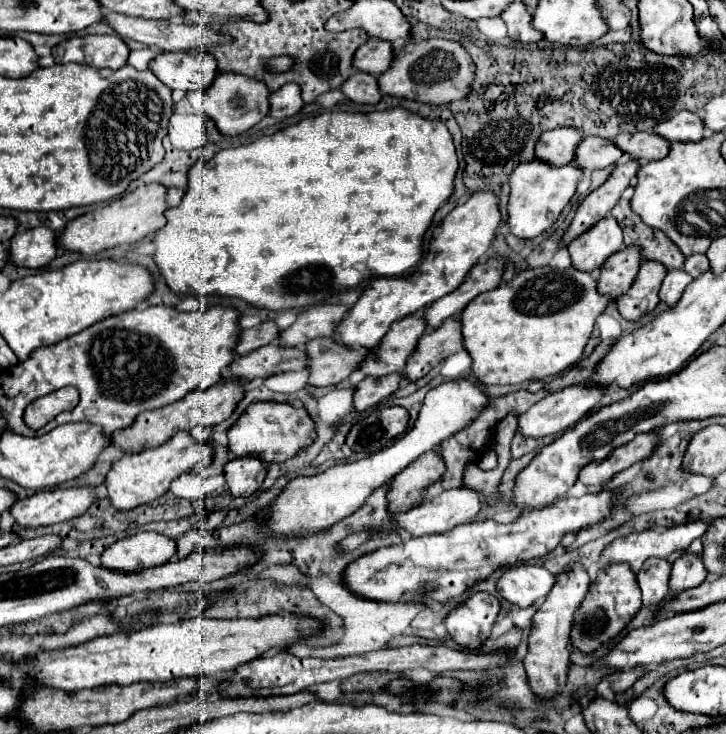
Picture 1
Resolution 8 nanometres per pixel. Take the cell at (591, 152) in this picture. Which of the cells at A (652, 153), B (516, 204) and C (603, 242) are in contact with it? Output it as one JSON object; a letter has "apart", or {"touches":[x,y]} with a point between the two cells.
{"A":{"touches":[618,146]},"B":{"touches":[577,165]},"C":"apart"}

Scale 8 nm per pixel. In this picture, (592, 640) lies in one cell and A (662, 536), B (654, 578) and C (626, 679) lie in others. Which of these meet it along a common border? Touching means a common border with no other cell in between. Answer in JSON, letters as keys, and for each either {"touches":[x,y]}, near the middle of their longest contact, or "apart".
{"A":{"touches":[619,562]},"B":{"touches":[639,589]},"C":"apart"}

